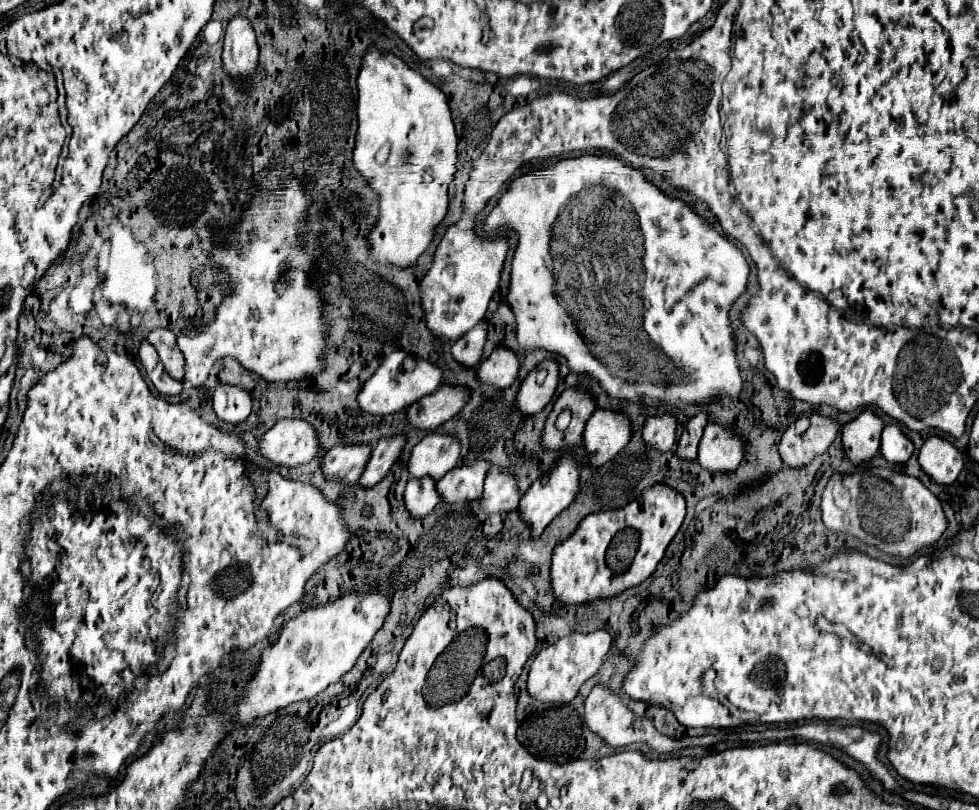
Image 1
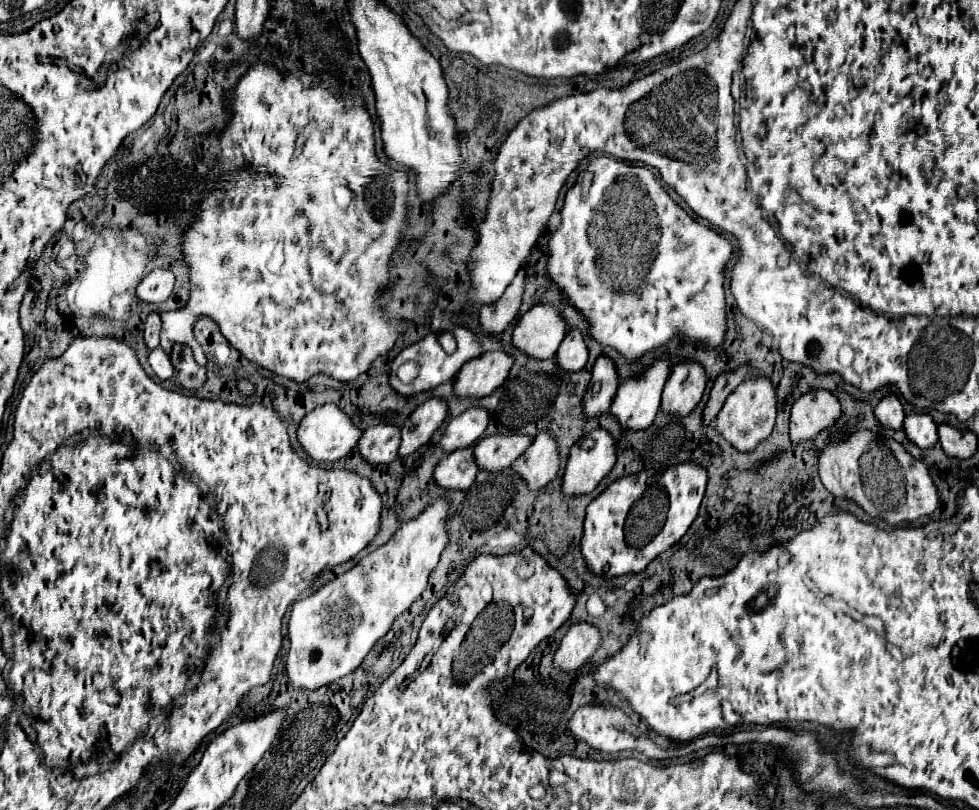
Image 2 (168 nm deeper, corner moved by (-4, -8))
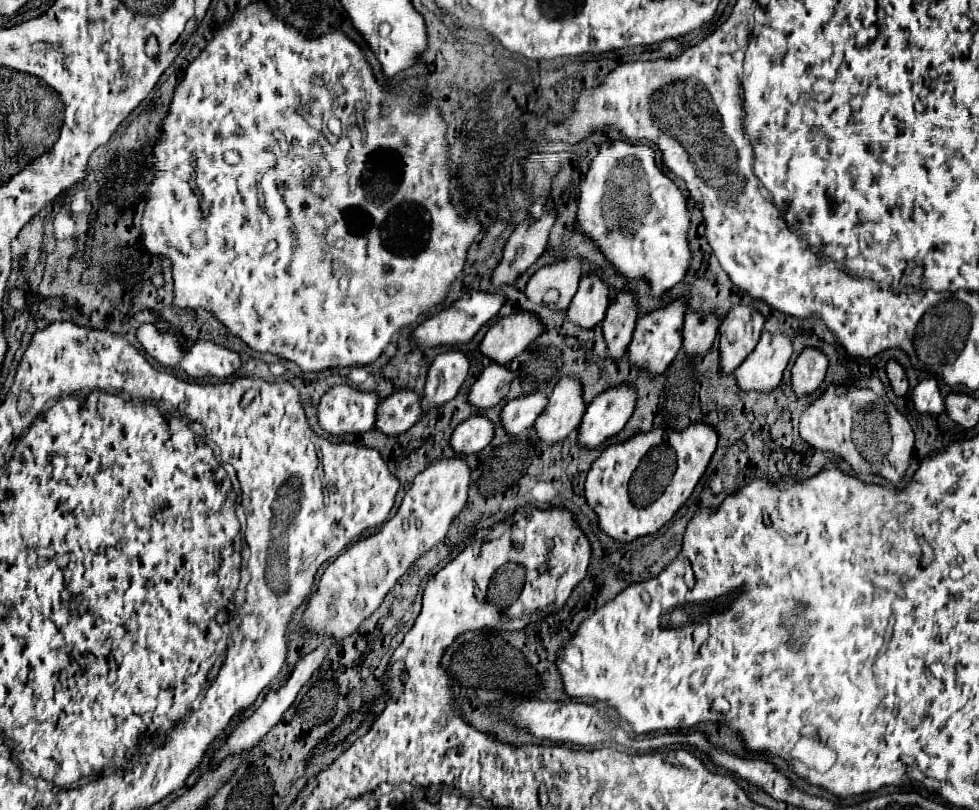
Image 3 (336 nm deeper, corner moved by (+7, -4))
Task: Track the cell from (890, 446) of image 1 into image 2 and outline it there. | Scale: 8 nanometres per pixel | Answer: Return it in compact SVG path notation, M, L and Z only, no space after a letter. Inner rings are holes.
M912 413L904 419L906 435L912 443L916 443L920 449L930 447L938 441L938 425L934 423L932 415L928 413Z

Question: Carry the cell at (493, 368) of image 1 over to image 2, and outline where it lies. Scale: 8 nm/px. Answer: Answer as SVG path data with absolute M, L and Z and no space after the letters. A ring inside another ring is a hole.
M536 303L532 305L518 321L514 335L512 335L512 343L514 347L522 349L528 357L536 357L536 359L550 359L556 355L558 345L562 343L564 335L566 335L566 319L562 315L564 303Z

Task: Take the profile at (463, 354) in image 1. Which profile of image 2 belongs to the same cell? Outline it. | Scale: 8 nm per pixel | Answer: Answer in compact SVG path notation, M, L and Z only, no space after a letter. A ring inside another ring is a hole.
M526 265L514 277L514 281L506 287L502 297L490 305L482 305L480 309L480 329L486 333L502 333L508 323L518 315L522 305L522 293L526 283Z

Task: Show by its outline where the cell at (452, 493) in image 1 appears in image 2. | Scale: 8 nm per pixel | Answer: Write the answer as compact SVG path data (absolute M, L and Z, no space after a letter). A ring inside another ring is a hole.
M496 433L476 443L474 457L480 469L500 473L502 469L510 467L516 461L516 457L522 455L532 445L532 441L534 441L532 437L522 433L512 433L512 435Z

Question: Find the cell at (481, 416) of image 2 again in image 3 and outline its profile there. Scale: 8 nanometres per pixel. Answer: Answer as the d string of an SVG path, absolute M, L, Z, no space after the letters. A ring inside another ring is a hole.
M489 365L481 377L475 381L475 385L469 391L469 401L475 413L485 413L491 407L499 405L503 401L503 397L509 391L511 381L515 379L515 373L511 373L507 367L503 365Z

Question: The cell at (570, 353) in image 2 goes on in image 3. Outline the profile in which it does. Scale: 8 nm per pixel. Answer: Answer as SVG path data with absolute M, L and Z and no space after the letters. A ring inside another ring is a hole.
M599 275L583 277L583 281L579 283L579 289L567 309L565 321L577 325L583 331L597 327L605 317L607 293L609 293L609 289Z

